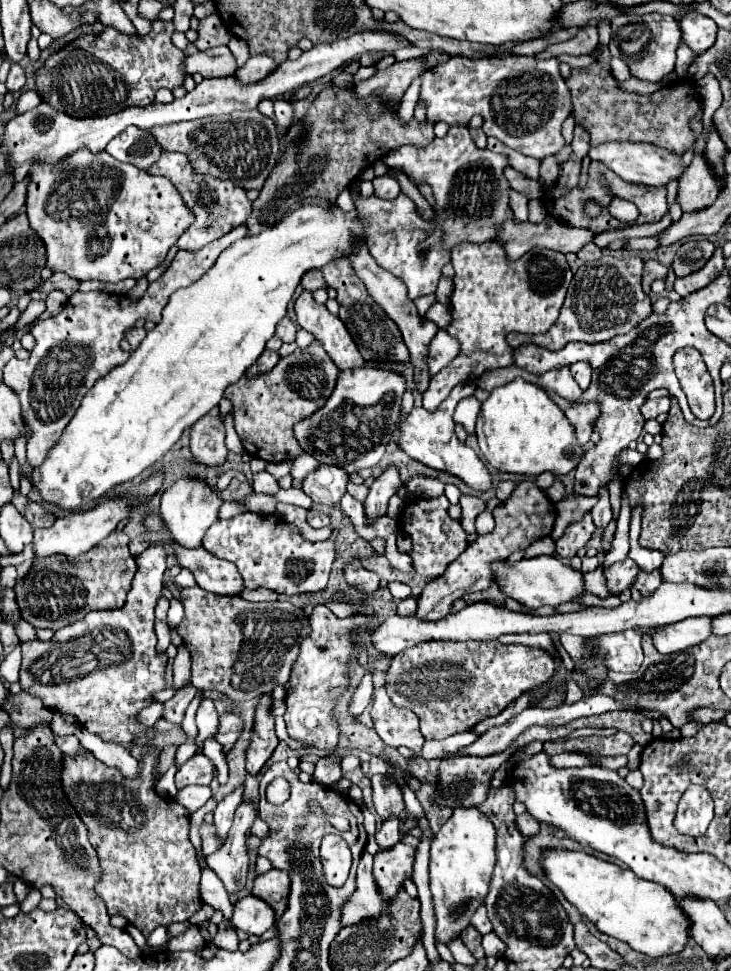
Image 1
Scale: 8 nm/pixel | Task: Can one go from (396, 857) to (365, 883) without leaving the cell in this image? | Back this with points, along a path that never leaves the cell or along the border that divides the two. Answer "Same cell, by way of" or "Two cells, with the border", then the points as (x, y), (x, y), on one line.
Two cells, with the border (373, 857), (373, 874), (376, 878), (376, 883), (378, 884), (379, 890), (381, 891), (381, 894), (383, 896), (391, 898)

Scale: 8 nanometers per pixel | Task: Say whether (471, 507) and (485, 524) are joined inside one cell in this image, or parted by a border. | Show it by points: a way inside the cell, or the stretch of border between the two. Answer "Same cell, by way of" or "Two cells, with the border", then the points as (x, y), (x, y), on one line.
Two cells, with the border (479, 536), (477, 534), (477, 530), (475, 527), (475, 520), (477, 516), (485, 510), (485, 508)

